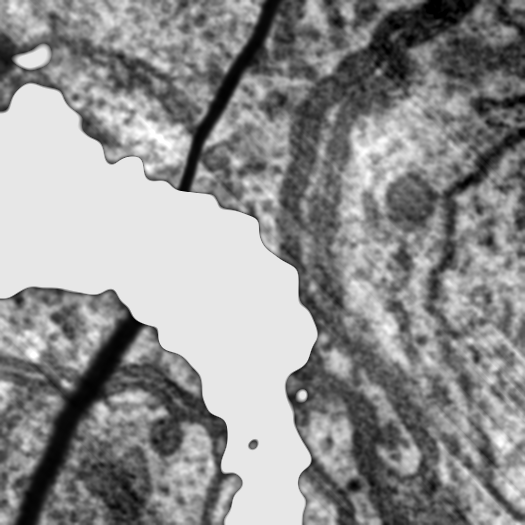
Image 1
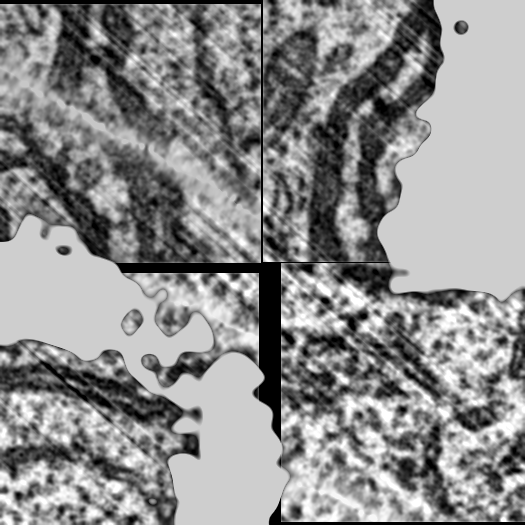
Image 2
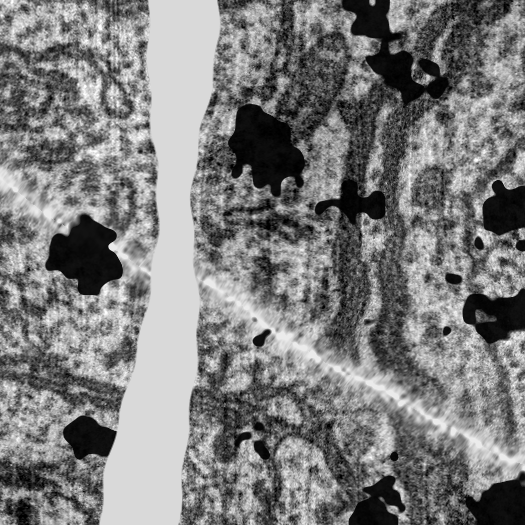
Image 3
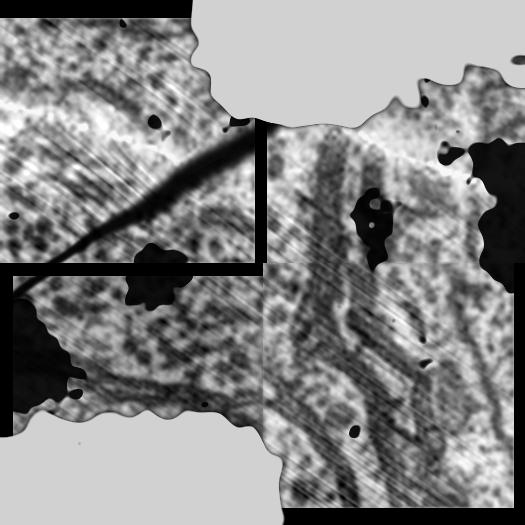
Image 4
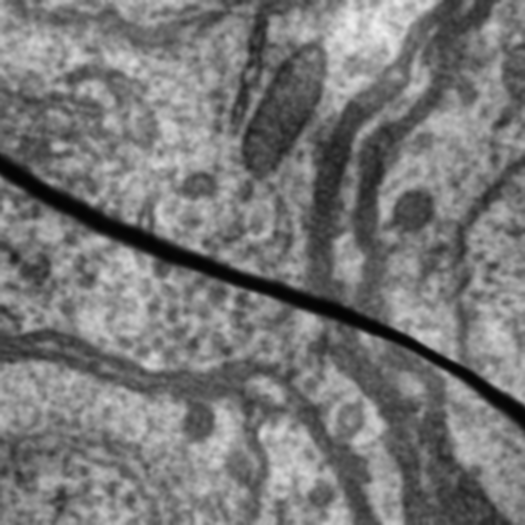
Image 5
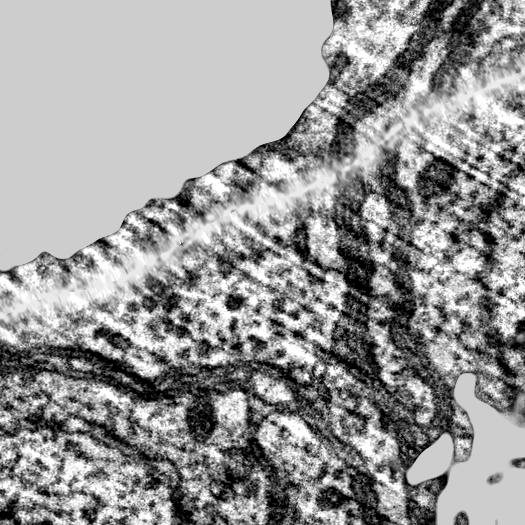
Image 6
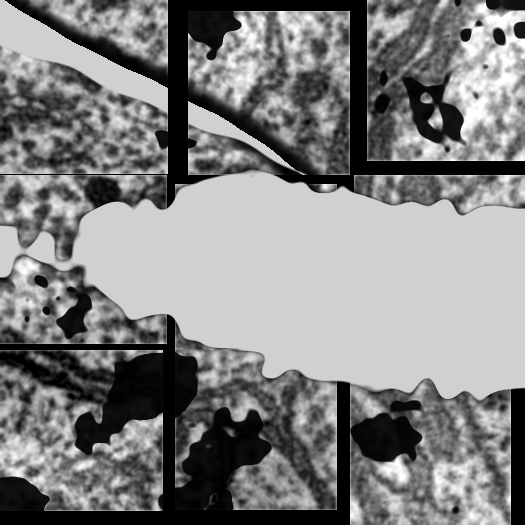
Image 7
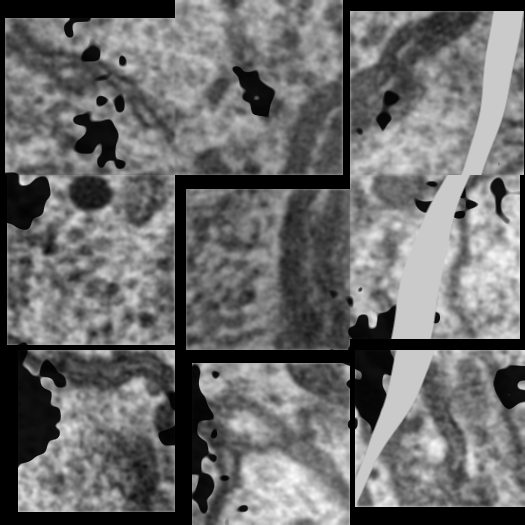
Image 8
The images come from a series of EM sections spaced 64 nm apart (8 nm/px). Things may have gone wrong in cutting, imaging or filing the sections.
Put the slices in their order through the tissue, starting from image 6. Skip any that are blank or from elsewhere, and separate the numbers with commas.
6, 2, 5, 3, 4, 7, 8, 1

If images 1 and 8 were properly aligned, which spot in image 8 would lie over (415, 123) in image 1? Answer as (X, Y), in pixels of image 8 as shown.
(414, 137)

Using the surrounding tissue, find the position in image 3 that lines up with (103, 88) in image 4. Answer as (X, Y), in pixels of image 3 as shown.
(85, 50)

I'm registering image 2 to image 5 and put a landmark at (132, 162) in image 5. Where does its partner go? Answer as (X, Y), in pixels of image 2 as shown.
(415, 397)

